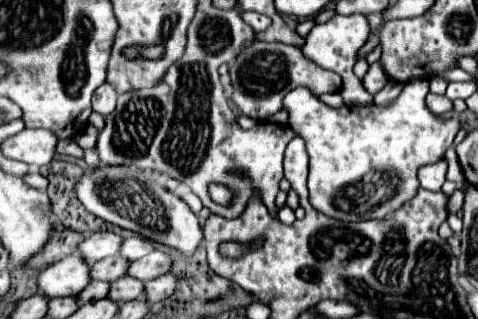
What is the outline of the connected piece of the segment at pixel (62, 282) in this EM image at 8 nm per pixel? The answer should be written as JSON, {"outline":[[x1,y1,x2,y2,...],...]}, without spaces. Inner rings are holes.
{"outline":[[69,255,53,265,49,265,39,275,39,287,43,295,49,299,53,297,67,297,79,295,89,285,89,265,81,255]]}

